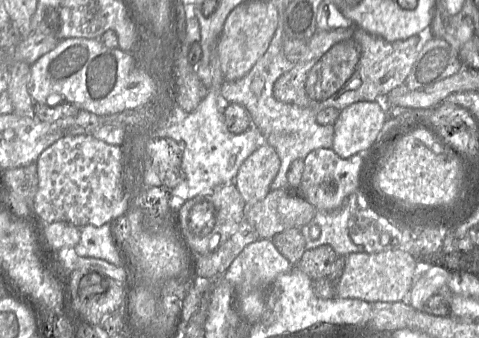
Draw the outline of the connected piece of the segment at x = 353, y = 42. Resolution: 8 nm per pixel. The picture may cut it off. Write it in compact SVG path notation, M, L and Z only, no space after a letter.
M356 24L343 29L317 31L308 41L307 53L303 58L275 82L274 97L281 102L313 111L329 107L343 110L360 101L381 101L409 76L426 39L425 34L418 34L406 40L389 42L368 33Z

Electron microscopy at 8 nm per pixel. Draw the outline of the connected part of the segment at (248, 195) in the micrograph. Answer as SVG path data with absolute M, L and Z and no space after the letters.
M267 142L243 162L235 177L235 185L246 204L254 204L266 197L279 167L278 154Z

